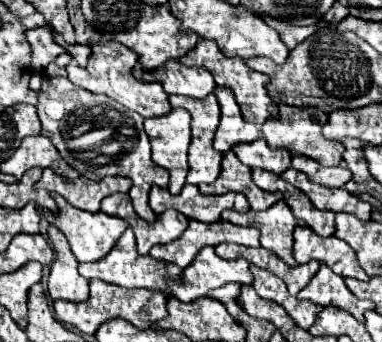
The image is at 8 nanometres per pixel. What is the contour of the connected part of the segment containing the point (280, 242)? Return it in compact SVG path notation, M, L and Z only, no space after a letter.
M279 200L265 212L249 210L245 214L239 214L233 210L225 210L221 214L221 218L229 220L231 224L259 228L261 246L275 252L285 264L297 266L297 262L293 258L293 230L295 230L295 226L301 226L305 222L299 222L293 216L293 212L285 200Z

